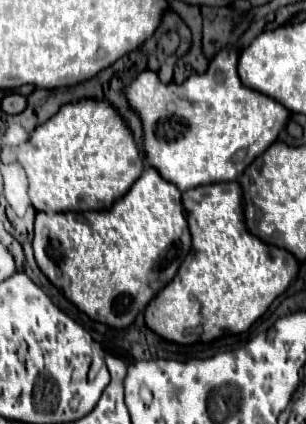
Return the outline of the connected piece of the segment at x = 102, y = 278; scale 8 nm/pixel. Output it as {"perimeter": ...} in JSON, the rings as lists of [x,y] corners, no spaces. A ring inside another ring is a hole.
{"perimeter":[[[145,168],[141,178],[119,202],[115,202],[111,210],[83,214],[39,212],[35,218],[33,250],[41,272],[51,280],[53,286],[63,290],[65,298],[71,300],[81,312],[85,312],[91,320],[107,324],[111,328],[127,328],[133,324],[135,316],[149,304],[149,300],[167,282],[173,280],[181,262],[191,250],[191,234],[181,204],[181,192],[175,184],[163,180],[155,168]]]}

